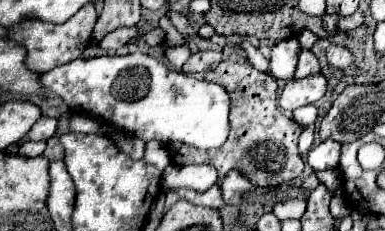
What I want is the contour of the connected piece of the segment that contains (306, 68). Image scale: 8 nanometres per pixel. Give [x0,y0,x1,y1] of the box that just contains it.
[295,50,319,78]

